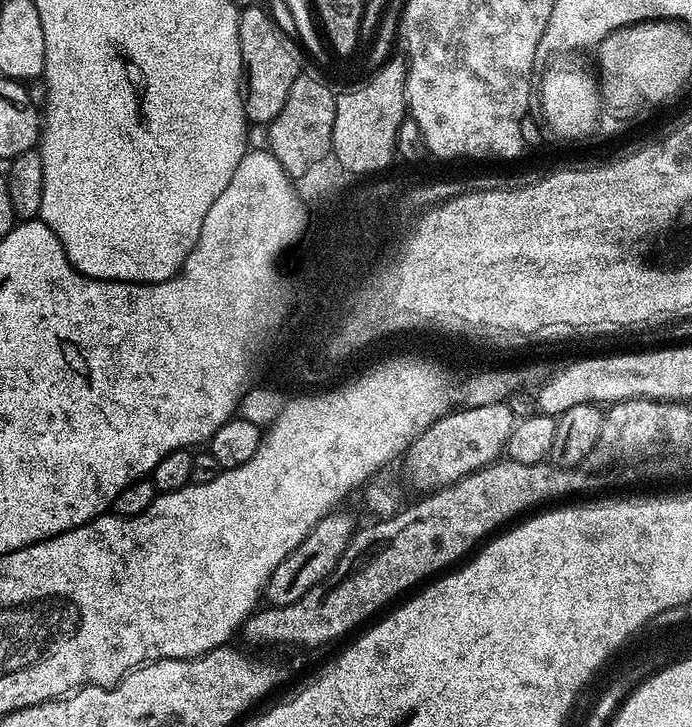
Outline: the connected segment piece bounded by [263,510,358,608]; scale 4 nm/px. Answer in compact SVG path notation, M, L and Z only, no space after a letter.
M337 510L329 516L324 516L322 522L318 522L318 526L314 526L314 530L306 534L304 541L272 571L263 594L263 599L271 607L281 608L298 602L302 594L309 592L314 585L331 574L346 546L350 546L358 528L358 524L352 521L351 514L344 511Z

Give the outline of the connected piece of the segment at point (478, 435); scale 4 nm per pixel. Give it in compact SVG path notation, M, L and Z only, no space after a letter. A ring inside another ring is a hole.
M508 402L473 408L460 406L457 409L457 412L456 409L450 410L445 416L438 418L438 422L434 422L409 446L403 460L405 459L404 466L408 470L408 478L414 487L424 488L420 490L444 488L455 480L461 480L464 476L469 476L471 472L477 472L479 468L484 468L501 459L502 453L507 449L512 427L516 425L518 419L511 412Z

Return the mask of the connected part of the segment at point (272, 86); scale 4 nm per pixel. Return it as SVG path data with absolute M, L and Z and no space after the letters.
M264 6L240 9L238 42L244 63L242 77L244 115L253 125L267 126L274 118L278 118L278 110L282 110L282 106L286 106L286 98L290 98L290 86L294 86L296 79L302 75L301 45L278 26L271 11Z

